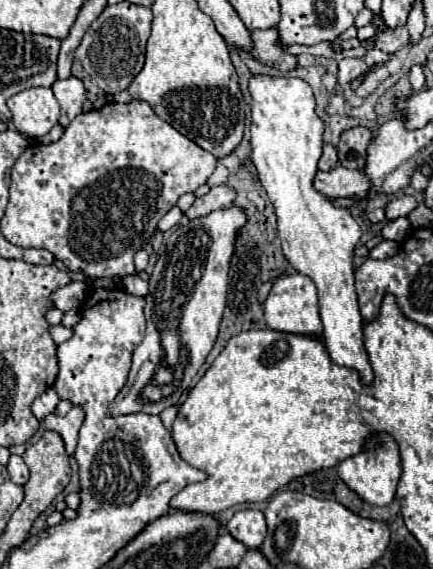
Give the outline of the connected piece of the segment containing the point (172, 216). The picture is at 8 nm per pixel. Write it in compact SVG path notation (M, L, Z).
M173 206L161 220L159 220L159 224L157 224L157 228L161 230L161 232L165 232L165 230L171 230L177 222L179 222L179 218L183 216L183 212L177 208L177 206Z

